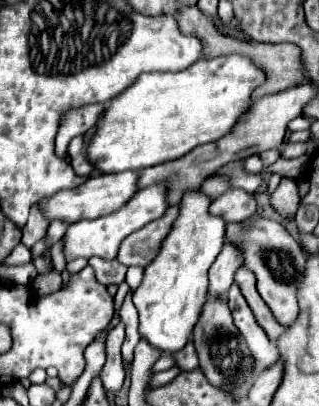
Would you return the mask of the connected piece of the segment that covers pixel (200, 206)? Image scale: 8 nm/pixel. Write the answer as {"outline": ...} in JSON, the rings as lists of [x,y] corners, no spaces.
{"outline":[[[199,191],[183,195],[181,211],[169,237],[163,241],[153,263],[145,267],[145,277],[133,293],[133,303],[139,311],[141,339],[169,355],[181,351],[191,341],[193,327],[207,301],[207,271],[223,247],[225,221],[211,217],[207,211],[209,205],[211,199]]]}

